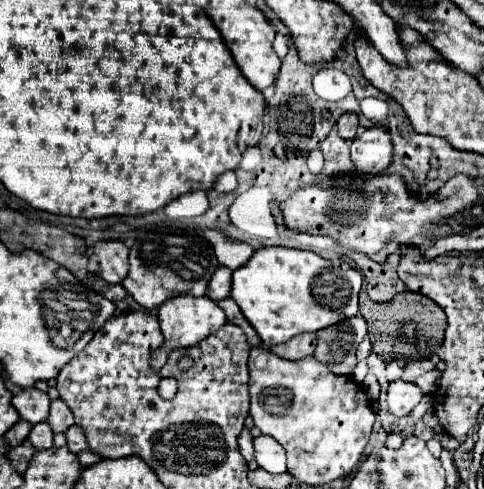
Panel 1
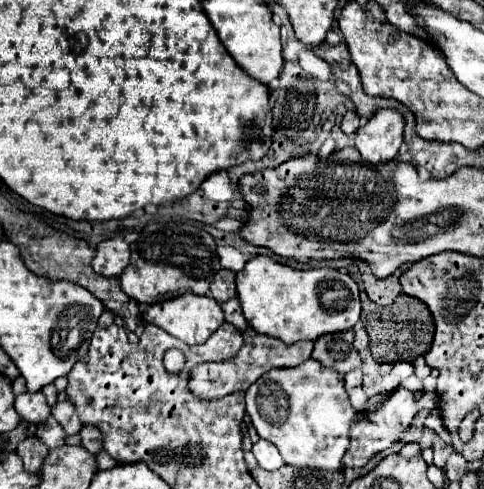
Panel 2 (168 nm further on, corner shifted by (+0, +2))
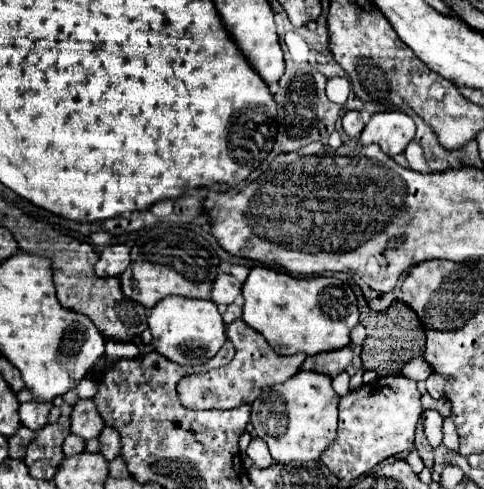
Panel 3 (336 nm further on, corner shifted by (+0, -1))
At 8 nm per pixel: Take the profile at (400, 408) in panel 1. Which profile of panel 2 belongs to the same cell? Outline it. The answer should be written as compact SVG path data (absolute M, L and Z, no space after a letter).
M398 387L392 391L392 397L378 409L374 411L364 411L360 415L360 419L356 421L356 425L352 425L352 441L350 441L350 449L344 455L344 467L362 467L366 465L366 461L384 451L386 447L390 447L394 441L400 441L400 433L404 431L404 427L410 425L412 417L422 409L435 409L438 406L438 395L436 392L425 394L420 401L414 401L412 391Z

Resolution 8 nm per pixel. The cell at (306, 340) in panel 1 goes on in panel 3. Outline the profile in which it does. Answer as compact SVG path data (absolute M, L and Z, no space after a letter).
M242 320L228 324L226 336L236 348L234 360L224 368L216 368L210 372L192 374L192 376L182 378L178 382L178 396L180 396L182 406L186 406L190 410L210 410L210 408L228 410L228 408L242 406L242 404L252 404L264 388L270 388L272 384L286 382L288 378L292 378L300 370L302 362L306 360L304 354L296 354L296 356L276 354L268 346L264 336L260 336L260 332L256 332Z

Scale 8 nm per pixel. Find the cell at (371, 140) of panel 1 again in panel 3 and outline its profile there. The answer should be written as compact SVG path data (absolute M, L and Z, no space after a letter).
M398 110L372 114L370 122L360 134L360 144L378 144L388 156L404 152L414 138L414 120Z

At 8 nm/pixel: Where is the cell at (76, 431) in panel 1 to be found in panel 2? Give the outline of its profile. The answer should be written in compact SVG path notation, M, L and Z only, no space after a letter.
M84 425L80 429L80 445L84 449L88 449L92 455L96 455L102 449L102 439L100 439L100 431L94 425Z

